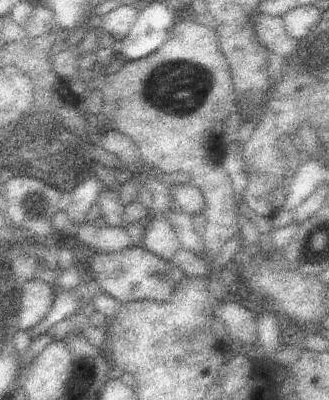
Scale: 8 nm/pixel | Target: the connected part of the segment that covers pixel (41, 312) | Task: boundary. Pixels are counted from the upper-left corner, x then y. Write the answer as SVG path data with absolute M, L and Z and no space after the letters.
M32 277L22 287L19 312L19 329L27 330L40 323L53 306L55 295L51 284Z

